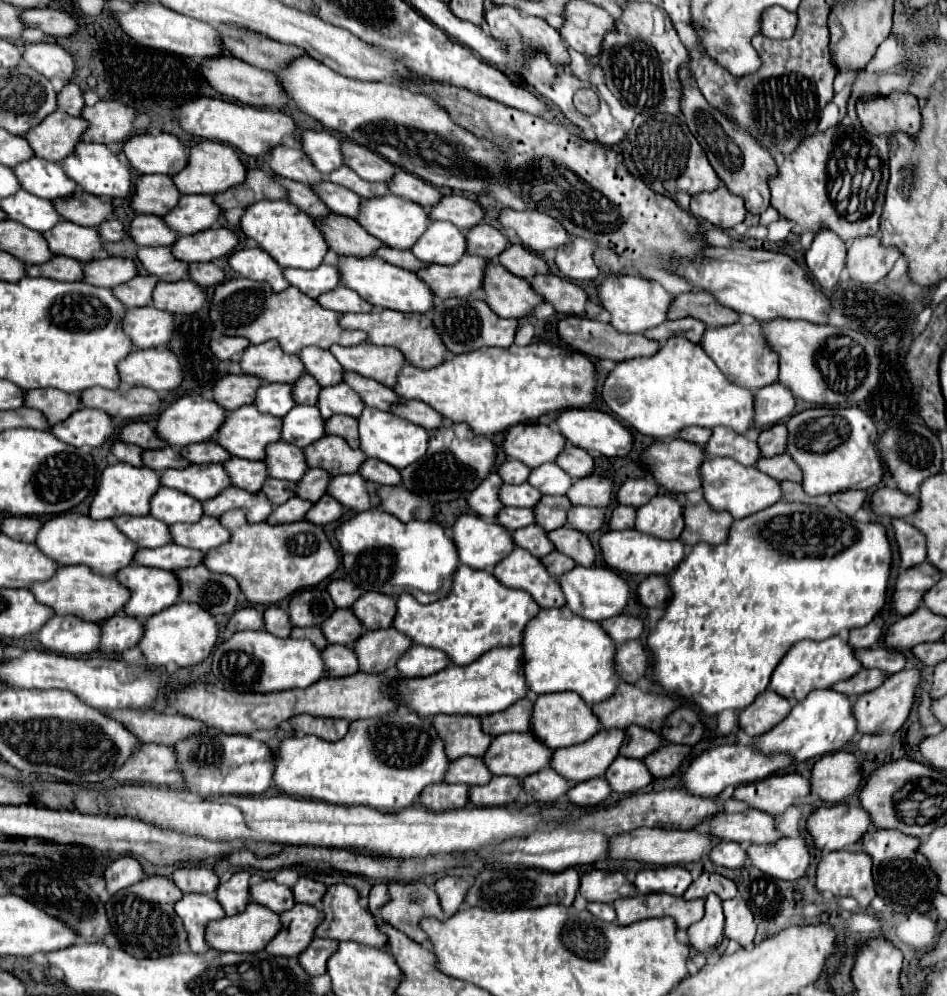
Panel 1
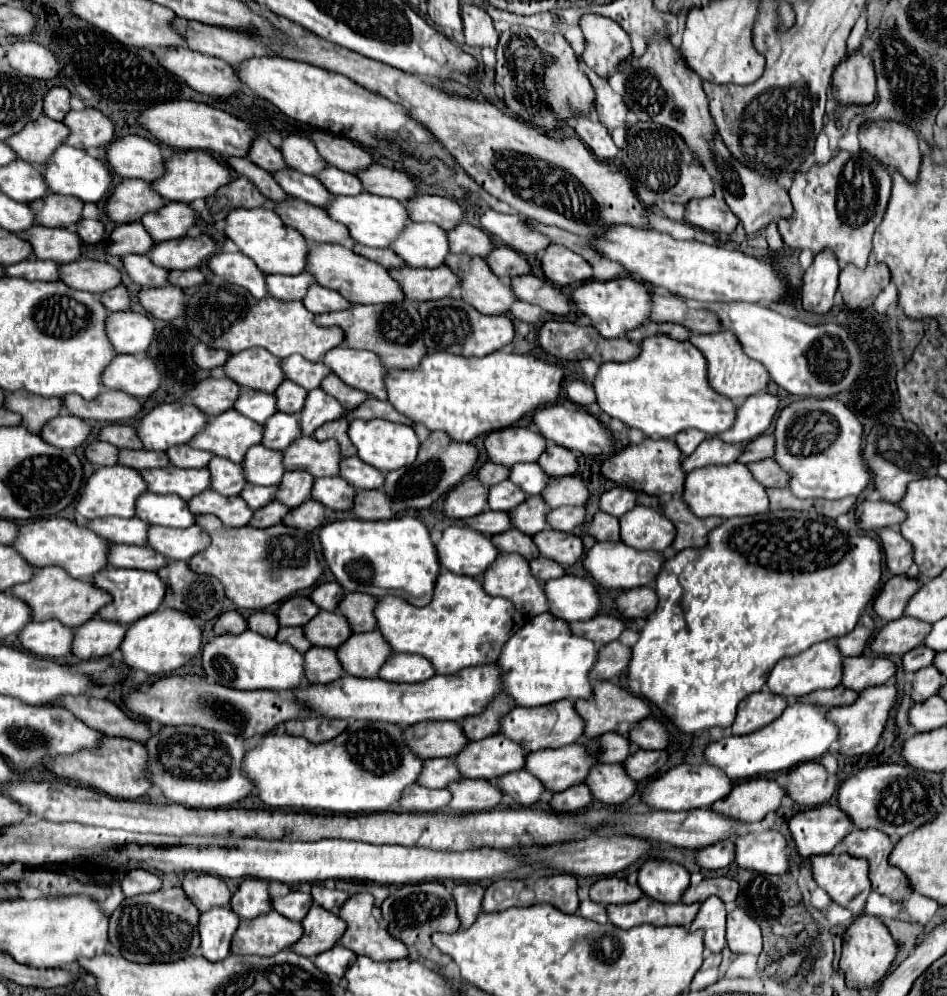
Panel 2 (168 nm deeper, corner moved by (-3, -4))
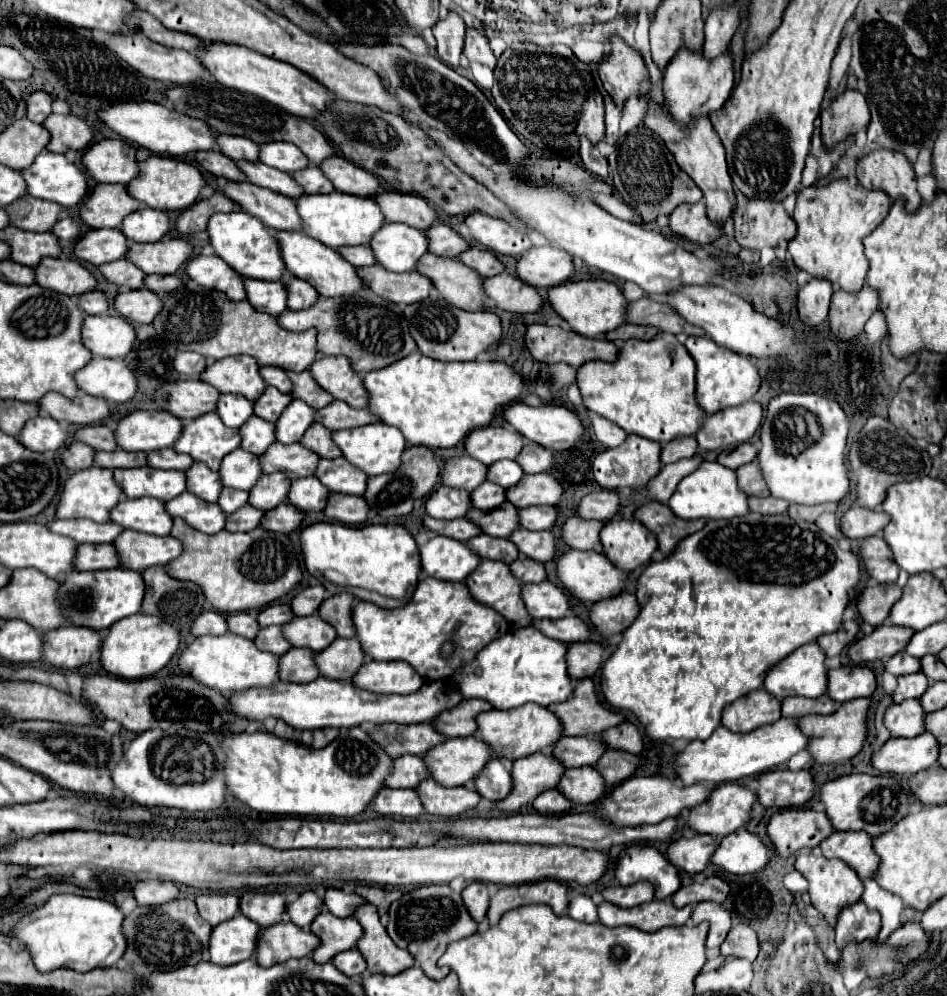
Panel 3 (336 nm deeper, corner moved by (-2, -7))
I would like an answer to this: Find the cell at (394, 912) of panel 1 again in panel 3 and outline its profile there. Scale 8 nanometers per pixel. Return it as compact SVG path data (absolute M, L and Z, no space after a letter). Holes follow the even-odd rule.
M431 884L405 892L399 900L391 904L387 932L399 948L407 950L415 958L415 962L429 978L441 980L449 974L449 968L437 968L437 960L445 952L447 944L475 934L477 926L471 920L459 894L453 894L453 890L445 884Z

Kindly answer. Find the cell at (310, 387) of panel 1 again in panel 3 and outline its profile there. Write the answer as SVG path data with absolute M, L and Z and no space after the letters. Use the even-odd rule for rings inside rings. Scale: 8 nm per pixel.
M267 386L267 392L263 392L263 396L255 402L255 416L275 422L281 416L281 412L289 406L291 400L293 400L291 394L283 394L277 388Z

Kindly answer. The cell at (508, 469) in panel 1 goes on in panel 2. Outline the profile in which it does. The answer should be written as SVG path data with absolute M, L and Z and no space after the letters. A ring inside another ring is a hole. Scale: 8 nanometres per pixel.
M484 463L480 469L478 469L478 473L476 473L476 479L478 481L484 481L484 485L496 485L496 483L500 483L500 481L504 481L504 479L508 479L508 473L510 473L510 469L508 467L504 467L504 465L496 465L496 463Z

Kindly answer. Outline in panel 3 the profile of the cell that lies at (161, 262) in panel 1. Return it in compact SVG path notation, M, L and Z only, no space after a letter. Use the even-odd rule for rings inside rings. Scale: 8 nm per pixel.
M121 258L121 260L115 260L115 262L109 262L109 264L103 264L99 266L101 274L109 280L109 282L115 282L117 286L123 286L123 288L131 288L131 290L139 290L139 288L145 288L145 272L141 268L137 268L131 260L127 258Z

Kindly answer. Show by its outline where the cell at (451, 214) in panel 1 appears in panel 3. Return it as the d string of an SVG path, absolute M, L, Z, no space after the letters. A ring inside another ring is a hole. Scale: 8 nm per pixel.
M385 192L377 194L375 202L381 206L387 222L403 222L419 230L429 230L439 220L437 208L415 194Z

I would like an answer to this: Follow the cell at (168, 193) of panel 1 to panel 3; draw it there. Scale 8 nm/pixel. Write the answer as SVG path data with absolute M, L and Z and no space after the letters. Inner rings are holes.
M97 184L81 208L81 218L91 228L119 228L129 212L141 208L141 202L129 196L123 184Z

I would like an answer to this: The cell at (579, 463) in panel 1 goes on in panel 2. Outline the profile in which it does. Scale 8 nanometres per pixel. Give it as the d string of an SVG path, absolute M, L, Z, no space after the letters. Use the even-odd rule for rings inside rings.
M548 441L546 451L540 455L538 465L550 477L564 477L564 475L574 475L576 473L578 461L576 461L576 453L572 453L570 449L564 449L564 447L554 445L552 441Z

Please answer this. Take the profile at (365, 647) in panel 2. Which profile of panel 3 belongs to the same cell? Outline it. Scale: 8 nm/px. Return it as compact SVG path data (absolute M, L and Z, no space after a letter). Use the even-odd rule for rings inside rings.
M337 638L315 658L321 676L349 682L365 662L365 654L357 638Z

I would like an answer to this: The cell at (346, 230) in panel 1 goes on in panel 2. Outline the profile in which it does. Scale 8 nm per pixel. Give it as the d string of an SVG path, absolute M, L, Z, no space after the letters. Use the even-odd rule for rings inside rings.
M286 197L280 203L274 203L274 211L284 223L296 229L308 243L344 243L350 239L350 233L344 225L328 219L322 207L308 205L300 199Z

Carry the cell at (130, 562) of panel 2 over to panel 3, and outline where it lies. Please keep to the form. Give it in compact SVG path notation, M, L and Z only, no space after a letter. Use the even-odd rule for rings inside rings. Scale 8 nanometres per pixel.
M79 544L75 568L77 570L121 568L121 558L117 548L113 548L111 544Z

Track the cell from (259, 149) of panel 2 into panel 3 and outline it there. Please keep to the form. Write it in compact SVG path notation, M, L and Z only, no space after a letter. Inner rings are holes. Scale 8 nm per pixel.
M219 134L219 146L221 146L221 152L235 162L239 162L239 160L257 162L259 160L259 144L243 138L243 136L223 136L223 134Z

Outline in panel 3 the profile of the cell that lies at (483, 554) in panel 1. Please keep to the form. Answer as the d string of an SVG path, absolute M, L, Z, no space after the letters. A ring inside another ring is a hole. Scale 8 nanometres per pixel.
M435 536L421 548L423 572L451 582L463 582L479 566L481 558L459 540L449 536Z

